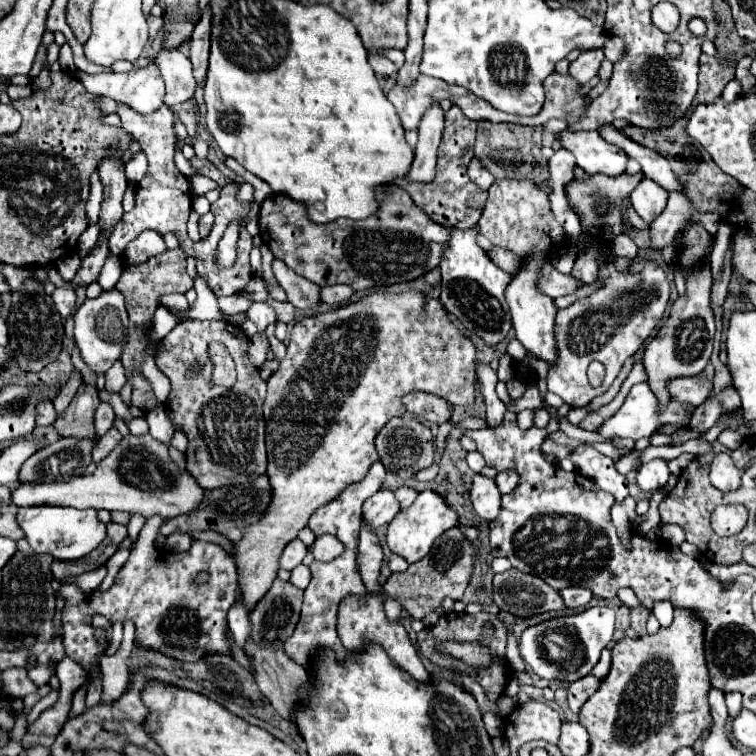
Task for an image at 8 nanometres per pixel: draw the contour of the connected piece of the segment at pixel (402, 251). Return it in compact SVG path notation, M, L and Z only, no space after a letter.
M401 187L381 189L379 205L379 211L363 221L337 219L327 225L317 225L307 219L303 205L289 197L273 195L261 205L261 239L289 269L319 287L343 283L355 291L365 291L413 281L439 267L441 255L449 247L449 229L431 221Z

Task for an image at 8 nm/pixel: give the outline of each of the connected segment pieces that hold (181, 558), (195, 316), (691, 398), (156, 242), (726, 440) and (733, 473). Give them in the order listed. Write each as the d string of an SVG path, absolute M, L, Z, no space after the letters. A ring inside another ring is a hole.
M157 517L147 519L145 527L139 533L135 549L131 551L129 561L119 571L115 583L107 591L95 589L89 597L85 597L85 601L81 601L79 605L67 605L61 613L63 629L65 629L65 639L63 639L65 651L87 673L93 673L93 671L101 673L99 657L109 647L109 635L107 633L105 633L103 641L95 635L93 615L103 615L111 625L117 623L117 621L125 621L125 619L133 621L135 623L135 643L139 647L159 651L159 653L173 657L177 661L197 663L207 653L231 655L231 645L229 645L229 637L227 637L227 631L229 631L227 611L235 603L235 595L237 595L237 569L235 569L233 555L229 555L221 545L205 543L205 541L195 541L187 553L173 553L173 551L167 551L167 549L157 549L157 547L153 547L155 545L153 539L149 539L149 529L155 529L155 521L157 521ZM199 573L209 575L203 585L197 583Z
M195 277L195 291L197 291L197 299L193 305L189 305L187 313L179 313L179 311L171 311L177 321L229 321L235 325L241 325L243 321L247 321L247 313L237 313L237 315L225 315L217 303L217 295L205 285L205 281L201 277Z
M681 377L681 379L669 379L669 393L679 403L691 403L693 407L699 407L709 393L713 391L713 381L697 379L697 377Z
M145 231L127 245L127 249L123 251L123 263L127 267L133 267L133 265L145 263L149 257L165 253L165 251L167 251L167 247L165 247L163 237L157 231Z
M727 429L727 431L723 431L723 433L719 435L719 441L721 441L725 447L731 447L731 449L735 449L735 447L739 447L739 445L741 445L743 437L741 437L737 431L733 431L733 429Z
M721 452L715 455L711 465L709 478L712 485L722 492L729 492L741 486L741 477L745 469L735 467L731 457Z

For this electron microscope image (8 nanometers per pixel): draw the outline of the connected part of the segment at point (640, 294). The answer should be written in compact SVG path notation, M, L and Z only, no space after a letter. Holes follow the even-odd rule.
M605 257L605 269L601 269L597 279L609 279L609 287L603 289L605 303L597 301L603 297L601 293L593 293L593 297L585 301L575 301L573 305L559 309L555 319L559 359L557 365L549 369L547 387L569 407L585 407L593 397L609 389L625 359L635 355L657 327L669 301L669 281L663 267L645 257L635 257L627 271L619 271L613 263L613 257ZM613 285L619 285L619 289ZM591 361L601 361L605 365L605 379L597 389L587 381L587 367Z

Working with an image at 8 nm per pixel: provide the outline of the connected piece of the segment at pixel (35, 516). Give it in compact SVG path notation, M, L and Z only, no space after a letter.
M57 505L21 507L17 521L27 535L27 541L35 553L49 553L61 561L75 561L89 555L105 539L105 523L99 521L95 509L71 509Z

